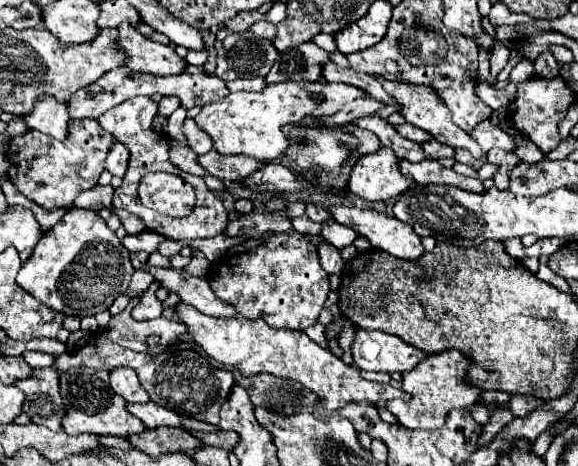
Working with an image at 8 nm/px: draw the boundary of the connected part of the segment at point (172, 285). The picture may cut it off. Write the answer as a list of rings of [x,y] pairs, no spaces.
[[[143,264],[143,270],[153,274],[153,278],[167,288],[169,292],[177,292],[181,296],[181,302],[191,304],[199,312],[213,316],[213,318],[223,318],[223,316],[237,316],[237,310],[213,294],[205,278],[191,276],[185,270],[175,270],[175,268],[155,268]]]

